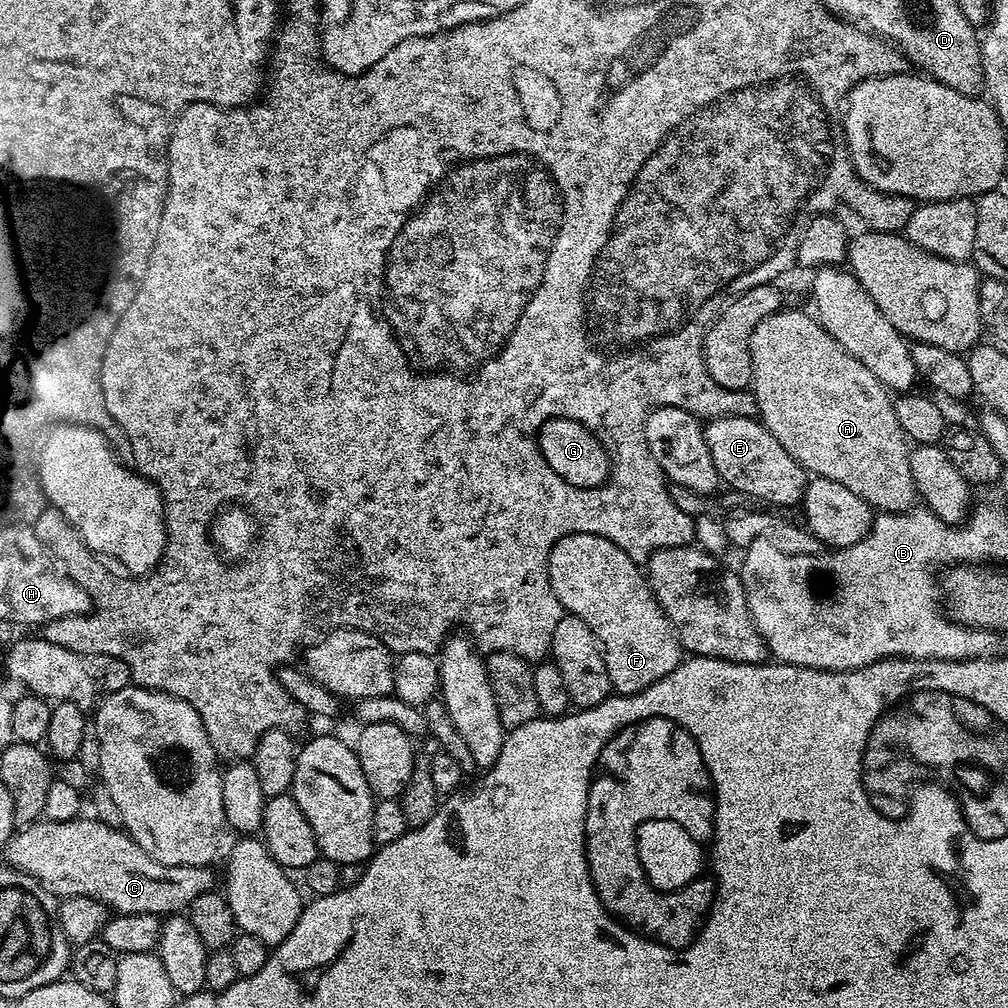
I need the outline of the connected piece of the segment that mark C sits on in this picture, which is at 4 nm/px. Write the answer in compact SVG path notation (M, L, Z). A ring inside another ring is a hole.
M77 818L75 820L46 820L41 819L39 822L21 827L19 831L13 835L12 839L6 845L8 857L7 863L11 867L17 868L19 872L33 876L36 880L40 881L53 896L63 898L65 896L85 896L86 898L94 898L98 903L103 904L105 908L111 910L116 914L154 914L161 918L167 918L173 914L180 914L187 910L188 907L194 902L194 898L198 898L198 894L203 892L213 891L217 887L218 880L212 877L212 868L208 866L166 866L162 862L158 862L154 858L150 858L150 854L146 854L146 850L142 850L142 846L138 846L132 840L132 837L127 832L119 828L111 828L106 826L102 821L89 818Z

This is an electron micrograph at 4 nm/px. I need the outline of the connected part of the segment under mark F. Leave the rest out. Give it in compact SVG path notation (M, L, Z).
M570 534L563 536L550 550L548 559L550 586L558 602L569 616L582 618L596 635L606 662L606 674L610 674L613 689L621 696L633 696L649 688L654 682L666 678L682 663L682 645L670 618L656 600L652 587L637 561L630 559L614 542L594 534Z

